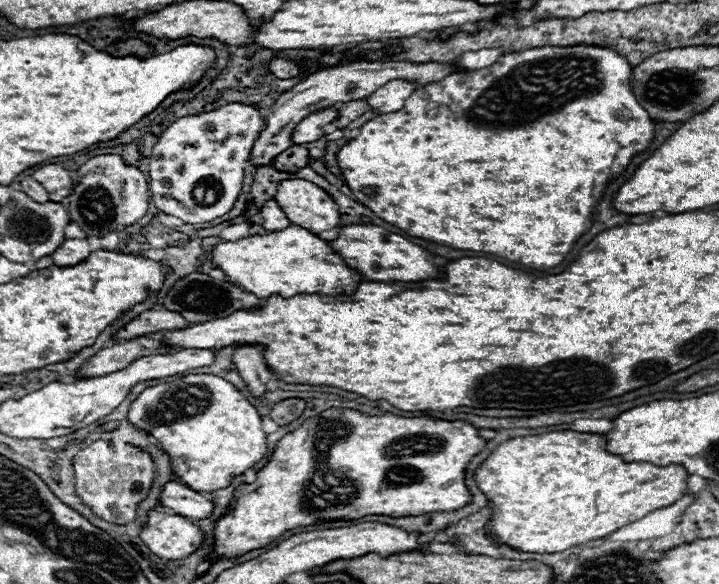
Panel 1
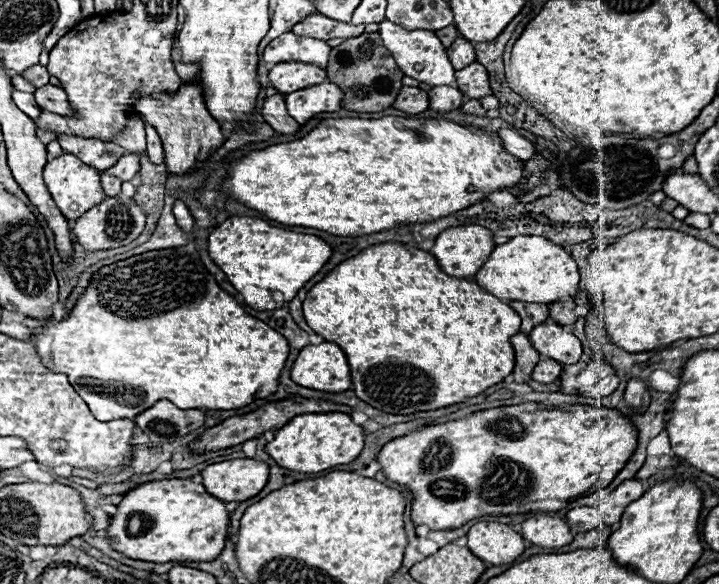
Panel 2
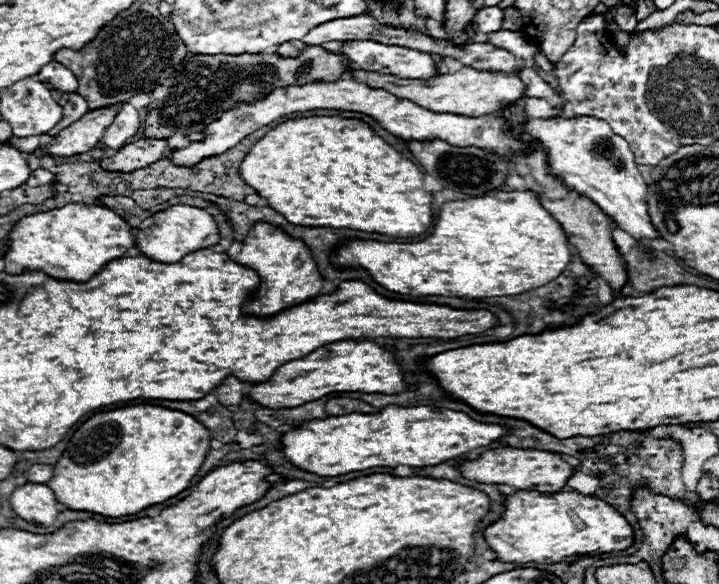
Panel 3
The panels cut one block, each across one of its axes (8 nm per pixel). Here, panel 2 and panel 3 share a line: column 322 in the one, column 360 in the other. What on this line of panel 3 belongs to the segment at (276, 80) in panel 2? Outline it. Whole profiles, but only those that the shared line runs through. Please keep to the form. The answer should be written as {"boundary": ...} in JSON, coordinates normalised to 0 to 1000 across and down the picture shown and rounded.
{"boundary":[[[643,116],[631,127],[612,127],[601,137],[559,137],[545,127],[529,123],[509,123],[509,120],[490,120],[490,134],[506,137],[506,144],[517,144],[520,151],[540,151],[540,158],[551,158],[551,164],[562,164],[562,171],[579,171],[587,185],[601,192],[629,192],[643,199],[673,199],[690,195],[704,178],[718,175],[720,168],[732,168],[732,147],[715,127],[704,123],[668,123],[659,116]]]}

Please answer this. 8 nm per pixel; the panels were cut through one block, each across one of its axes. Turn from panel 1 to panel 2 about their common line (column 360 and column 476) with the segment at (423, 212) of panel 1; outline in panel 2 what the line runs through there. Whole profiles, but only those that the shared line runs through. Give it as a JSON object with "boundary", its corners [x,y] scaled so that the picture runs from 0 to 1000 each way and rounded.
{"boundary":[[[465,202],[448,205],[417,240],[348,260],[323,277],[309,325],[334,349],[398,387],[439,390],[465,404],[509,404],[559,384],[606,380],[676,342],[684,329],[720,318],[729,301],[726,274],[701,257],[693,226],[654,223],[618,202]]]}

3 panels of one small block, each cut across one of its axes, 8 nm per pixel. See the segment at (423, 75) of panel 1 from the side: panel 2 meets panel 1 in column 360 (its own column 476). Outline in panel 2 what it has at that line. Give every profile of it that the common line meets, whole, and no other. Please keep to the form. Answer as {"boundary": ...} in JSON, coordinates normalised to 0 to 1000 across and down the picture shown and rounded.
{"boundary":[[[659,106],[643,120],[634,120],[634,151],[643,161],[662,168],[662,171],[684,161],[682,140],[679,140],[679,123],[676,123],[673,110]]]}

